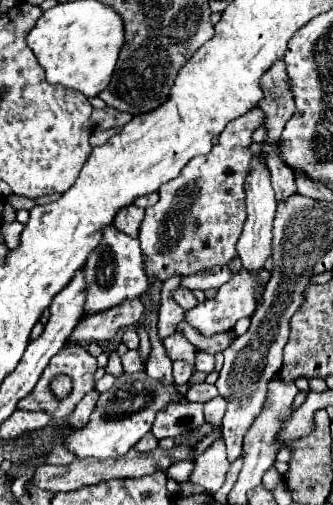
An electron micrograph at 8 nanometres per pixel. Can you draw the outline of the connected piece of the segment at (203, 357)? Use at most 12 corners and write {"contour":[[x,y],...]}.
{"contour":[[196,352],[196,370],[210,374],[214,356]]}

